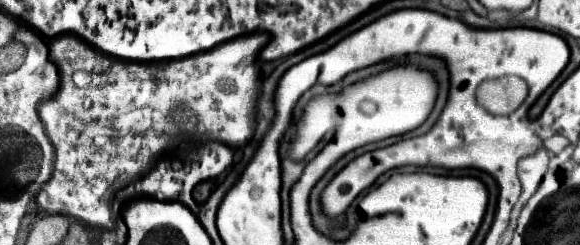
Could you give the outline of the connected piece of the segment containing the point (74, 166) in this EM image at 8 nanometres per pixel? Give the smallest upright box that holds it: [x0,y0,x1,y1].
[37,33,267,229]

